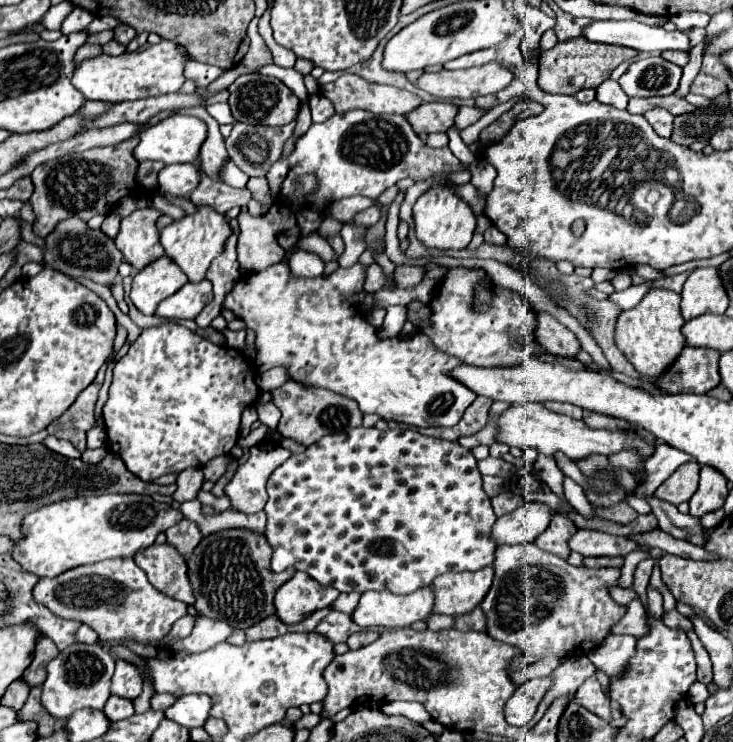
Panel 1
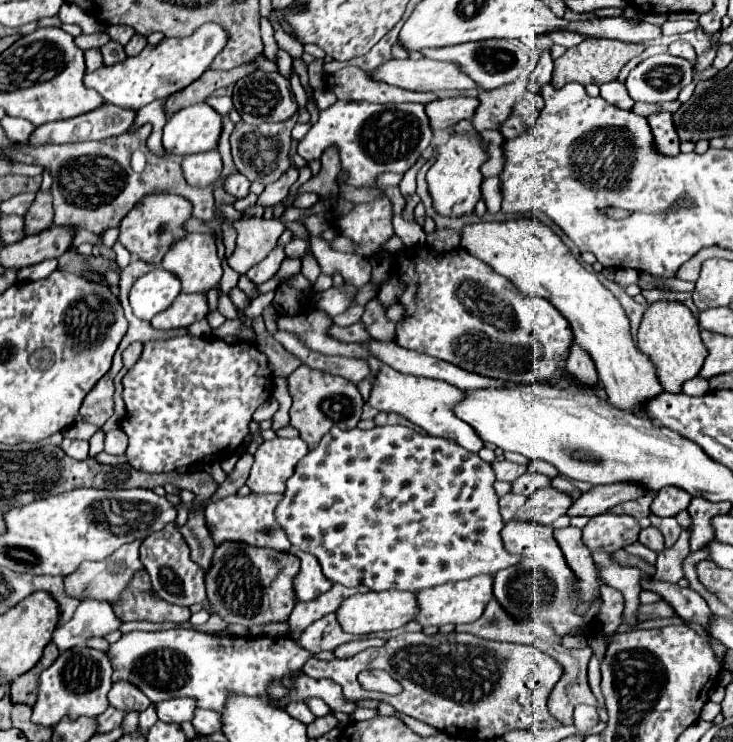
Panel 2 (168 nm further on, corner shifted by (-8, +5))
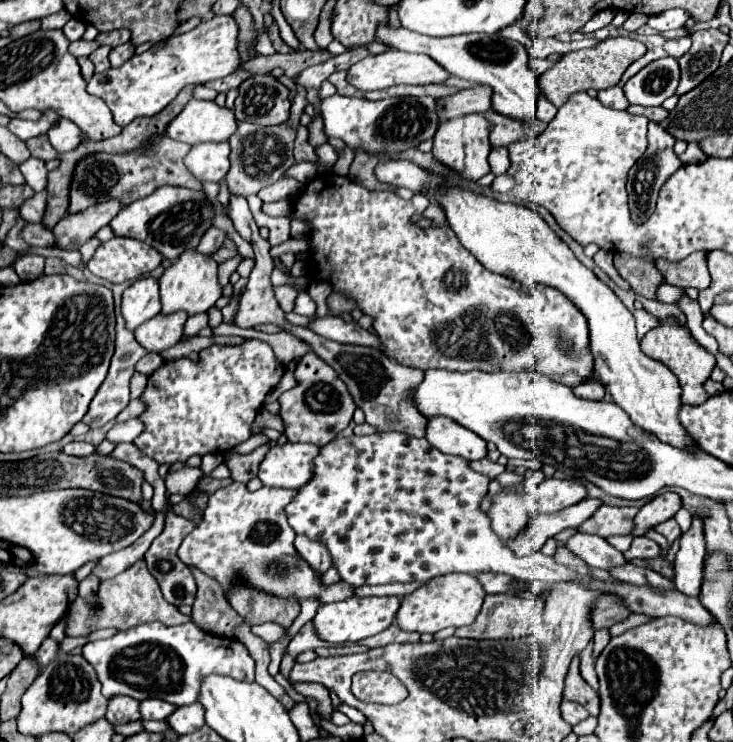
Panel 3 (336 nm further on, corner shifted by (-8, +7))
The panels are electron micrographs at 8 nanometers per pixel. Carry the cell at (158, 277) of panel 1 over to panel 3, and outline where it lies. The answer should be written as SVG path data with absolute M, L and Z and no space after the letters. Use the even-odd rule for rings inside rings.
M138 279L122 293L122 317L126 321L126 329L134 331L138 325L158 313L160 297L156 293L156 279Z

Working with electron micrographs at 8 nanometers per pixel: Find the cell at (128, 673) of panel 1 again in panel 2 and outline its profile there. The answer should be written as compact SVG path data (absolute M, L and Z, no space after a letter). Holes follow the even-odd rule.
M116 681L108 693L108 701L112 707L124 711L144 711L152 703L136 685L128 681Z

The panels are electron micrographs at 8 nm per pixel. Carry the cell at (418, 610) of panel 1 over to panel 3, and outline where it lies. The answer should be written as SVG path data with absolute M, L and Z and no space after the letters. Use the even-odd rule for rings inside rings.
M350 597L348 601L320 605L312 619L314 633L330 645L342 645L350 641L356 643L384 631L392 623L398 607L400 607L398 597Z

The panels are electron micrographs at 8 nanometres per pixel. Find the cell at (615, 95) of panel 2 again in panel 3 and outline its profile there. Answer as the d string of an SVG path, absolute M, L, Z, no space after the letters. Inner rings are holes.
M610 87L610 89L604 89L604 91L598 91L598 99L600 103L604 103L606 107L612 107L612 109L628 109L628 99L624 97L624 91L622 87Z

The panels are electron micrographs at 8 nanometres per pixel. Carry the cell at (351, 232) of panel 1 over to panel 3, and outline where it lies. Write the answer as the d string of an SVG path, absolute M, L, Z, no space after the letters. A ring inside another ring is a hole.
M298 293L296 301L294 301L294 313L314 317L316 315L316 303L306 293Z

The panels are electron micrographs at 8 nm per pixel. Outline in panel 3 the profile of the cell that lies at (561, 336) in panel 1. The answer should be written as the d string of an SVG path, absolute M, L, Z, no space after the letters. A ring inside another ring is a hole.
M598 379L586 381L584 385L578 385L574 389L574 395L580 399L590 399L590 401L602 401L604 399L604 387L598 383Z

